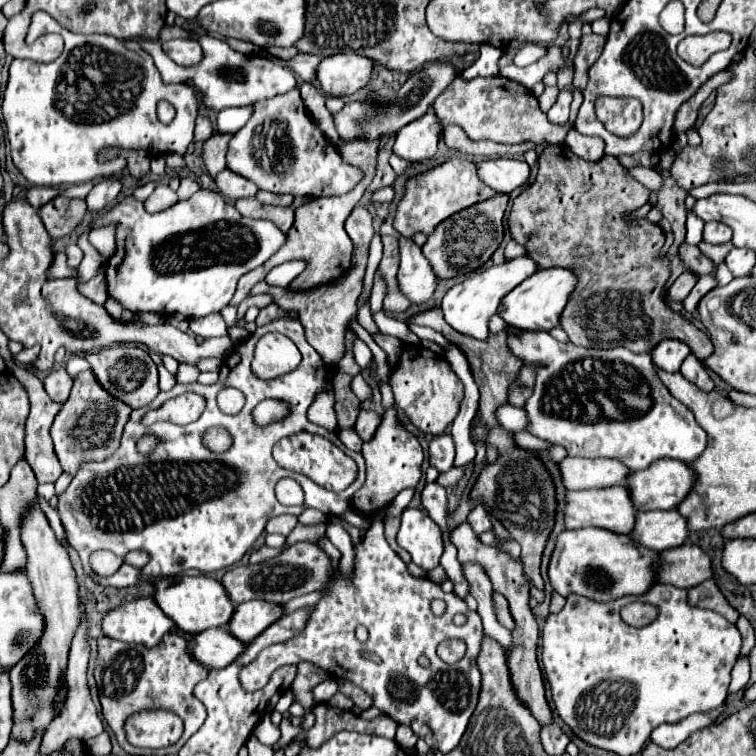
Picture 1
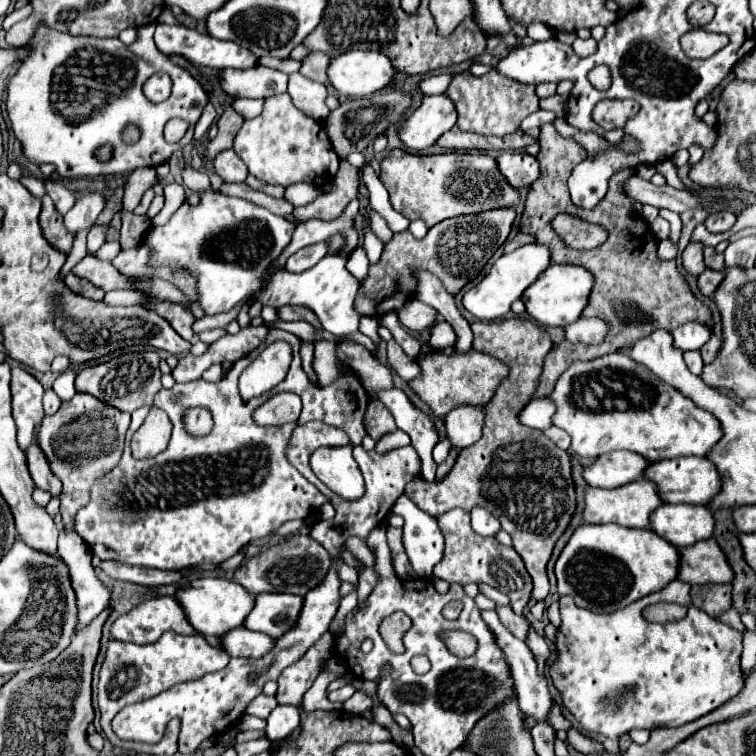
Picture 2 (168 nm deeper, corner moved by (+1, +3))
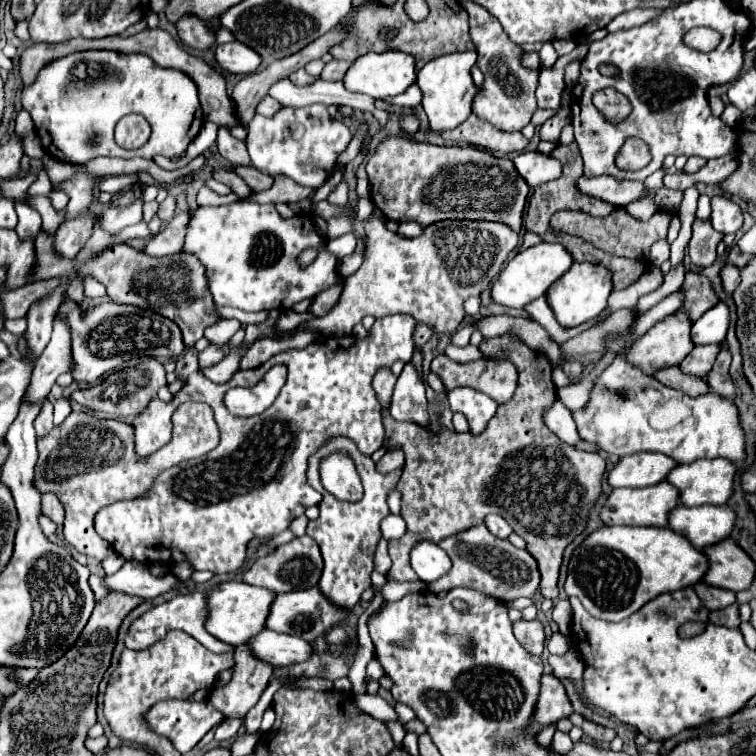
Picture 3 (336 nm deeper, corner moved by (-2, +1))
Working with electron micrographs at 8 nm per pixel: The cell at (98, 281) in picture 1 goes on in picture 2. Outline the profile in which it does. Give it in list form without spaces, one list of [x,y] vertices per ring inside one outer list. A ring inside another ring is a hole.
[[[69,272],[69,274],[65,276],[65,284],[67,284],[73,292],[77,292],[77,294],[81,294],[81,296],[87,296],[87,298],[93,298],[93,300],[101,300],[101,298],[105,296],[105,290],[103,290],[103,288],[99,288],[99,286],[95,286],[95,284],[83,280],[83,278],[79,278],[79,276],[75,276],[73,272]]]

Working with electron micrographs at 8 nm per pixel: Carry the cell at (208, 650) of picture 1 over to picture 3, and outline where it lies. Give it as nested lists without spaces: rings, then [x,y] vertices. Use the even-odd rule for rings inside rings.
[[[268,628],[250,640],[250,648],[260,660],[272,666],[300,664],[310,660],[312,656],[312,646],[306,640],[290,634],[280,634]]]

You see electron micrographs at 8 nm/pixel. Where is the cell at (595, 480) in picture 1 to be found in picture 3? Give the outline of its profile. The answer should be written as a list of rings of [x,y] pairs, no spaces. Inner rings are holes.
[[[640,452],[632,456],[624,456],[618,464],[610,470],[608,482],[610,486],[630,486],[630,488],[644,488],[666,480],[666,476],[676,468],[678,462],[672,458],[656,452]]]

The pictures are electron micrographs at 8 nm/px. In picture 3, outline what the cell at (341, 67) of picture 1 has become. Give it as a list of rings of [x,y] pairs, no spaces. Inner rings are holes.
[[[388,50],[382,54],[370,52],[364,54],[362,58],[358,58],[350,70],[344,76],[344,84],[348,90],[352,92],[362,92],[362,94],[370,94],[374,98],[386,98],[386,96],[396,96],[402,94],[404,90],[408,90],[408,86],[412,86],[416,82],[416,68],[414,68],[414,58],[406,52],[398,52],[398,50]]]

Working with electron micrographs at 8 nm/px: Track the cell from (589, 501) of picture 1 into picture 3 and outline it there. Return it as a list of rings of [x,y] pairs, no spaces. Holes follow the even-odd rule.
[[[660,482],[648,488],[614,488],[606,500],[600,514],[604,524],[624,524],[624,526],[668,526],[668,514],[676,508],[680,494],[670,482]]]

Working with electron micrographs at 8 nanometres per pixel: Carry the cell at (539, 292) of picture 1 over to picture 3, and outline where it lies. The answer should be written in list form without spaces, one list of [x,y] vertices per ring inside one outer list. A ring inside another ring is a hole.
[[[574,262],[572,268],[548,288],[546,296],[548,296],[550,308],[556,314],[558,324],[564,328],[574,328],[596,318],[606,308],[606,300],[610,292],[612,292],[612,274],[606,270],[606,266]]]

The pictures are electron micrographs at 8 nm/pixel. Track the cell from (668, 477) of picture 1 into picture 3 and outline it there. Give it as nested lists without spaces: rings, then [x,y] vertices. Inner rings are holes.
[[[726,458],[696,460],[674,468],[668,482],[680,490],[680,500],[686,506],[726,504],[734,494],[736,472],[736,464]]]

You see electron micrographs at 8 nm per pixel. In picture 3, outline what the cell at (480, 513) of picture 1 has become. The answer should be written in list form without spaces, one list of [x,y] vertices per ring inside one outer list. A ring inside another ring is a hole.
[[[488,514],[486,516],[486,526],[496,538],[508,538],[512,534],[512,528],[508,526],[508,522],[504,518],[500,518],[498,514]]]

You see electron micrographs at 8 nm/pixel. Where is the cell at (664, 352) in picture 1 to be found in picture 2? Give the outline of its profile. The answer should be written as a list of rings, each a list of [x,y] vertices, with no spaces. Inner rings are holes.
[[[687,322],[671,332],[673,336],[673,346],[681,352],[687,350],[699,350],[711,336],[711,330],[705,324],[699,322]]]

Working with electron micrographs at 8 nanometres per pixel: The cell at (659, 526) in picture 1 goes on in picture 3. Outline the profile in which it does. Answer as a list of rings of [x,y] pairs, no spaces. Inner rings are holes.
[[[676,506],[670,514],[670,528],[686,536],[696,548],[706,548],[726,540],[736,522],[736,512],[730,506]]]

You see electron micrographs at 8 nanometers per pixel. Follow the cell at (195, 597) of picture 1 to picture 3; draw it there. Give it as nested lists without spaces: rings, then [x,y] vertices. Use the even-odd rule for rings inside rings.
[[[234,580],[224,582],[216,586],[208,596],[210,616],[206,620],[206,630],[214,634],[218,640],[232,646],[248,644],[260,630],[266,628],[266,620],[268,620],[274,598],[276,594],[266,588],[258,588],[258,586],[250,586],[246,582],[234,582]]]

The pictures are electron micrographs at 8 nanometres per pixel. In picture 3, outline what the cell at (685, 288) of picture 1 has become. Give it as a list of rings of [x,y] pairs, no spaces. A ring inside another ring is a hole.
[[[698,220],[692,224],[692,238],[688,244],[688,256],[696,266],[710,266],[716,260],[716,246],[724,234],[712,228],[710,220]]]

